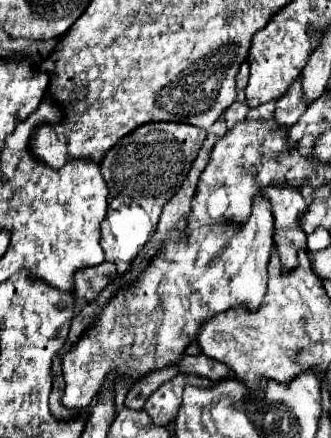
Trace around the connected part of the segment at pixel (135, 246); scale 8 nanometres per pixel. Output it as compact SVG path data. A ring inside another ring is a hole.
M145 123L131 131L129 135L121 137L119 143L113 145L103 157L101 173L109 187L109 209L107 217L101 223L101 245L105 249L105 259L117 265L119 275L123 275L131 267L133 259L139 255L143 245L151 239L165 201L171 199L173 193L181 187L205 135L207 135L205 129L185 123Z

